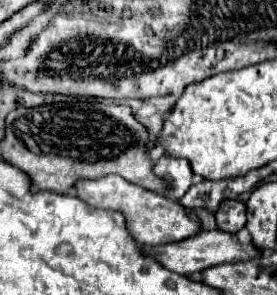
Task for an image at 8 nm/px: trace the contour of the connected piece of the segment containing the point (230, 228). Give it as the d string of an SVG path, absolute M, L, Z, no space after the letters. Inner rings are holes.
M222 201L220 209L216 211L216 223L222 231L238 233L246 225L246 205L242 201Z

